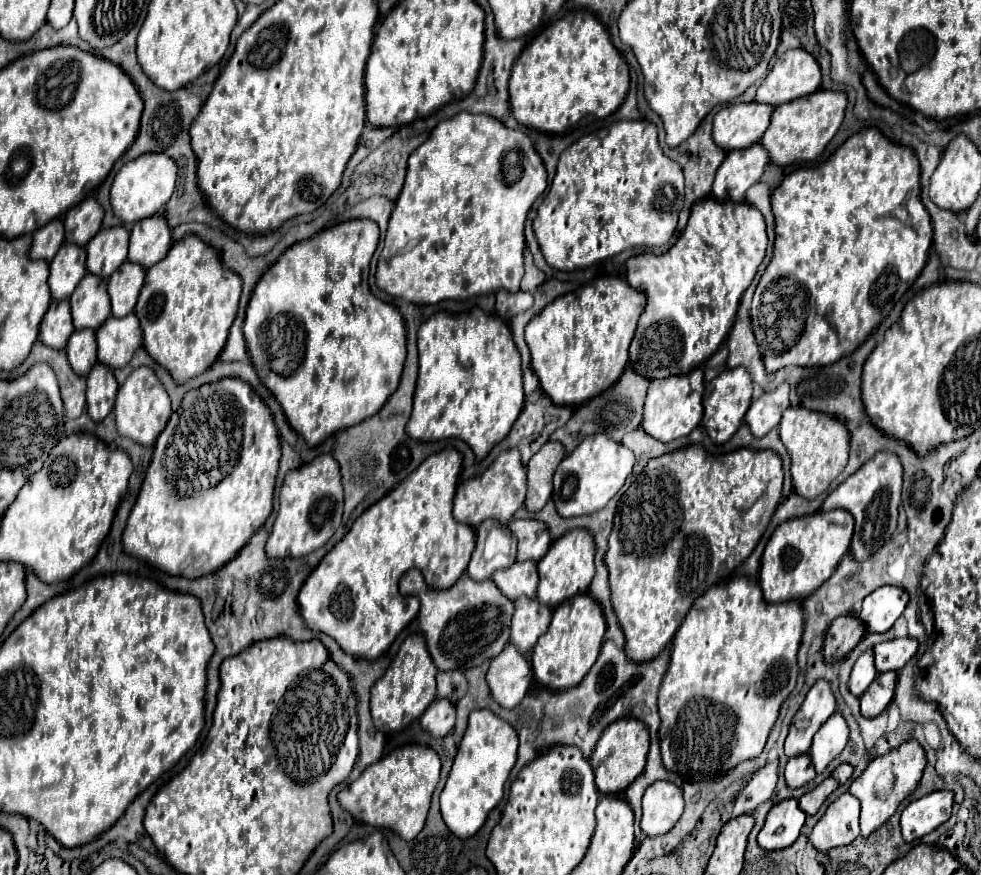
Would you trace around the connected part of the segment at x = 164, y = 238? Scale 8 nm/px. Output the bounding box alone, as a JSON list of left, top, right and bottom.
[128,214,172,270]

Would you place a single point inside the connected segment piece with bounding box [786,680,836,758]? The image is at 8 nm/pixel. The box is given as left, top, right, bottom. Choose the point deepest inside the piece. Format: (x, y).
(819, 704)

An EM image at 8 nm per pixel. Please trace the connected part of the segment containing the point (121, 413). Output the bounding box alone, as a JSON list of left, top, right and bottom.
[114,366,172,446]

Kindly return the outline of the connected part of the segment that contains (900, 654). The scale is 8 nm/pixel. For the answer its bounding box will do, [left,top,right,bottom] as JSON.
[872,636,918,674]

